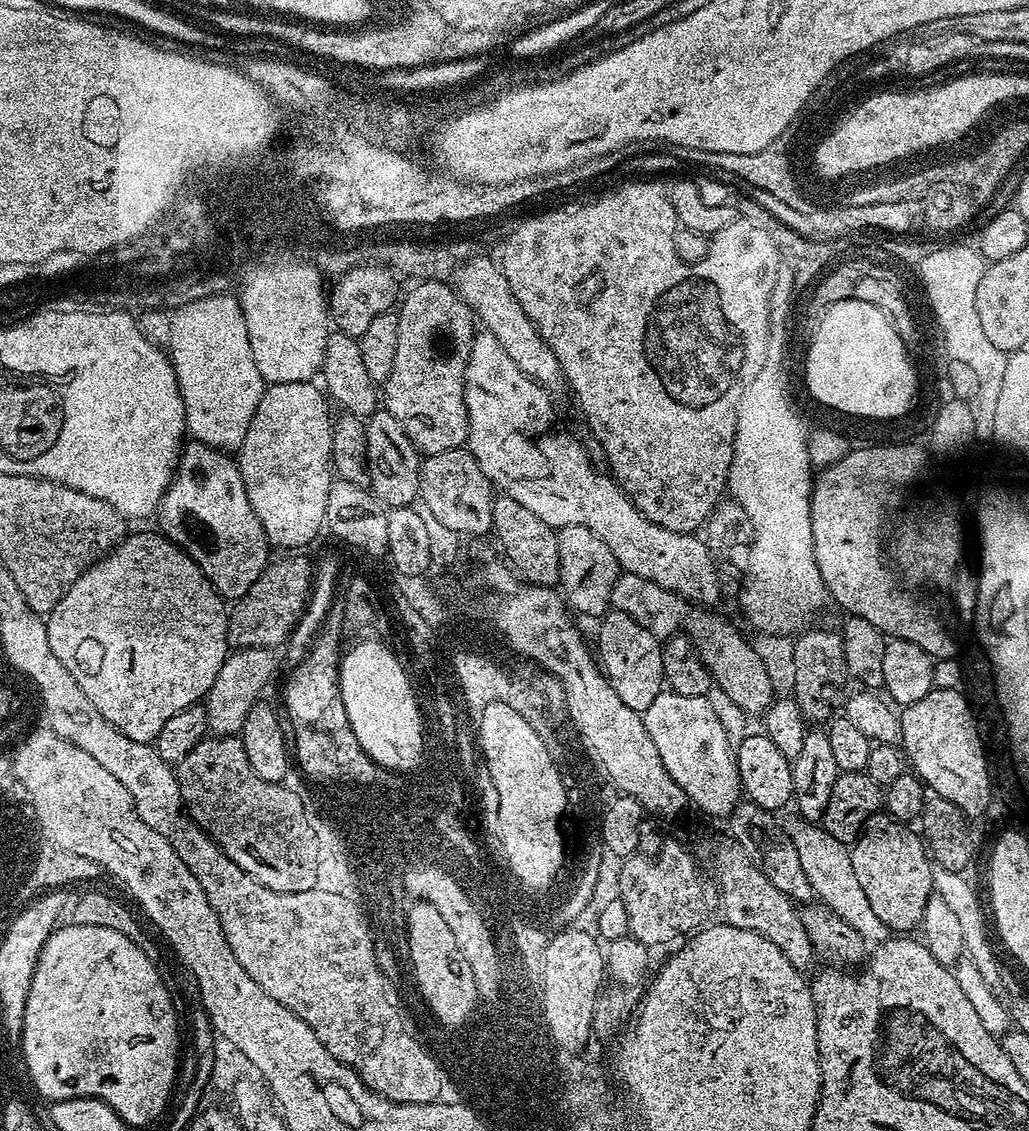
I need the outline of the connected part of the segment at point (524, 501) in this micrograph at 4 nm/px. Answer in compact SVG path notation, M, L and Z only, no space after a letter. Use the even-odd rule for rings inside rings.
M480 330L473 335L468 365L464 371L464 397L468 411L467 447L488 479L503 495L516 499L522 506L532 510L552 529L582 526L590 530L590 534L602 538L602 542L610 546L610 554L614 554L616 563L623 571L638 574L650 582L658 582L658 586L678 593L689 602L716 606L712 604L720 600L720 584L716 581L716 568L712 565L714 557L708 551L708 545L699 535L666 530L650 522L633 506L611 475L603 471L595 472L587 454L580 449L579 442L571 440L564 432L552 429L552 400L548 396L551 395L541 384L514 366L514 358L502 350L493 332Z

